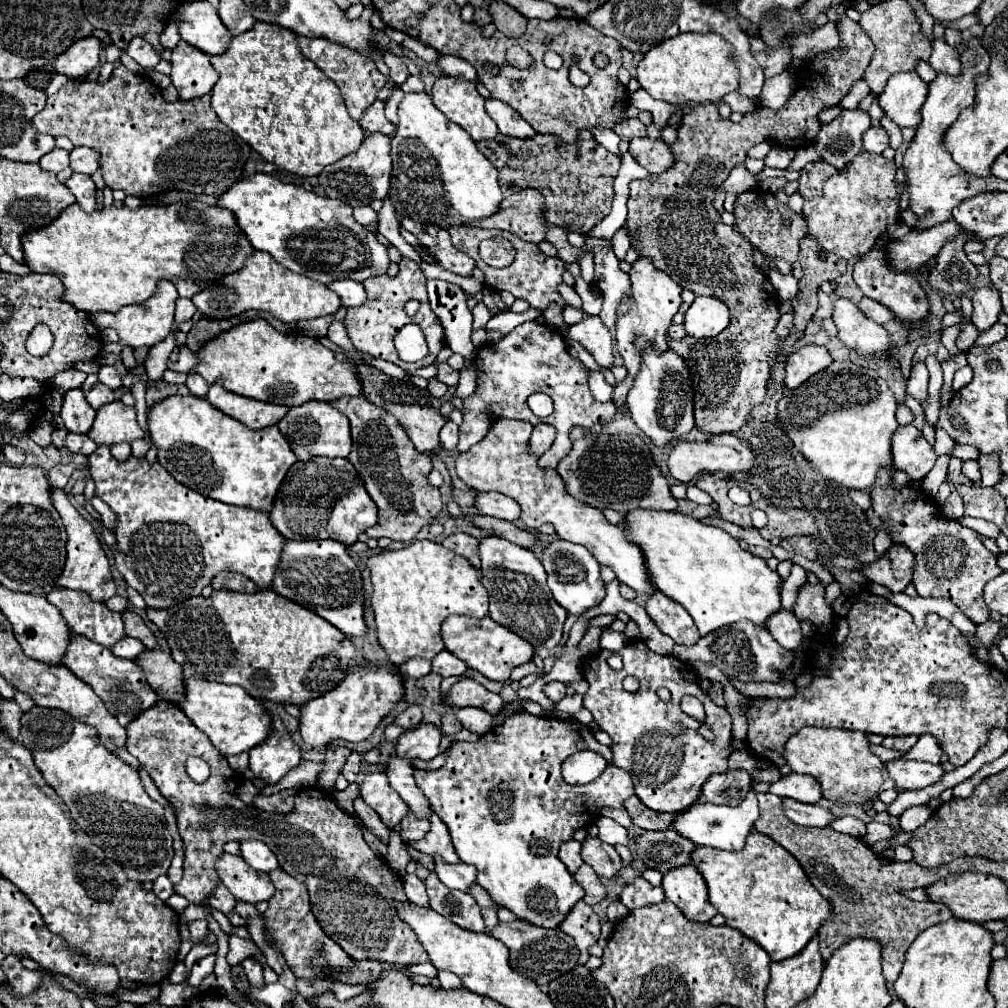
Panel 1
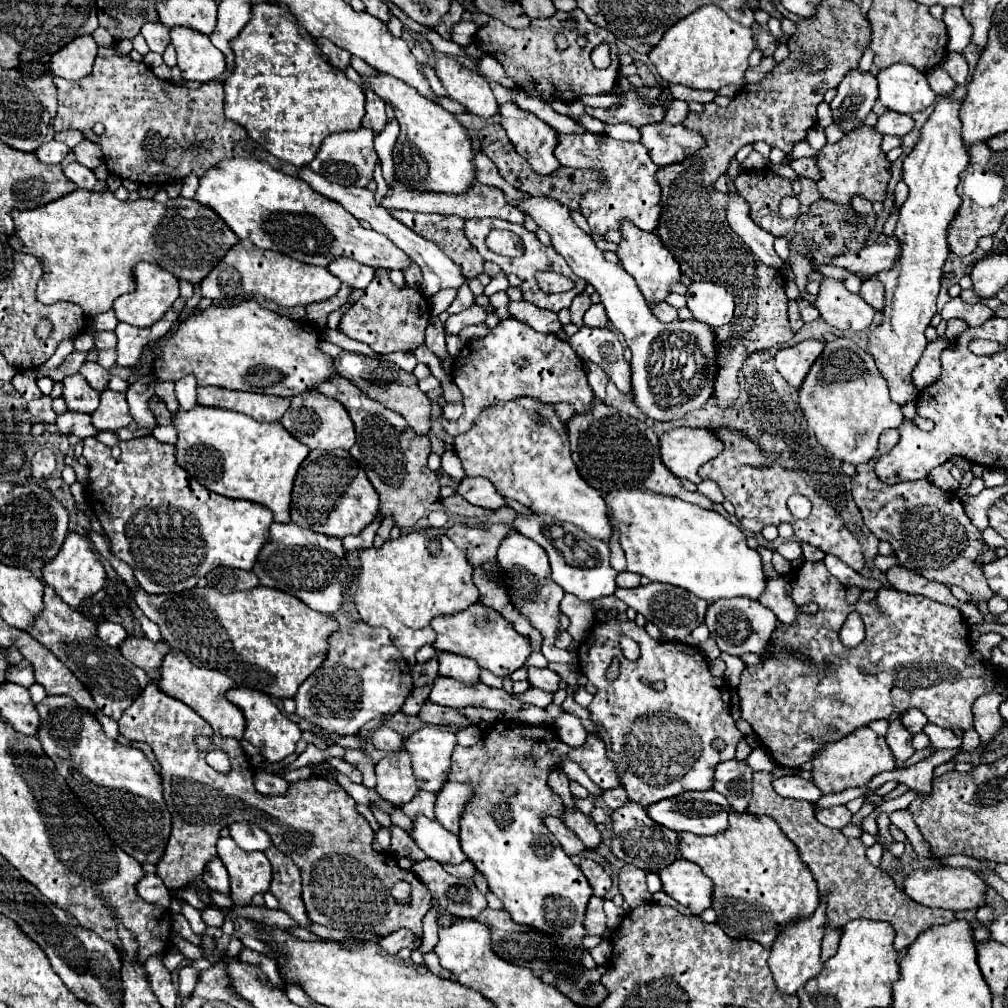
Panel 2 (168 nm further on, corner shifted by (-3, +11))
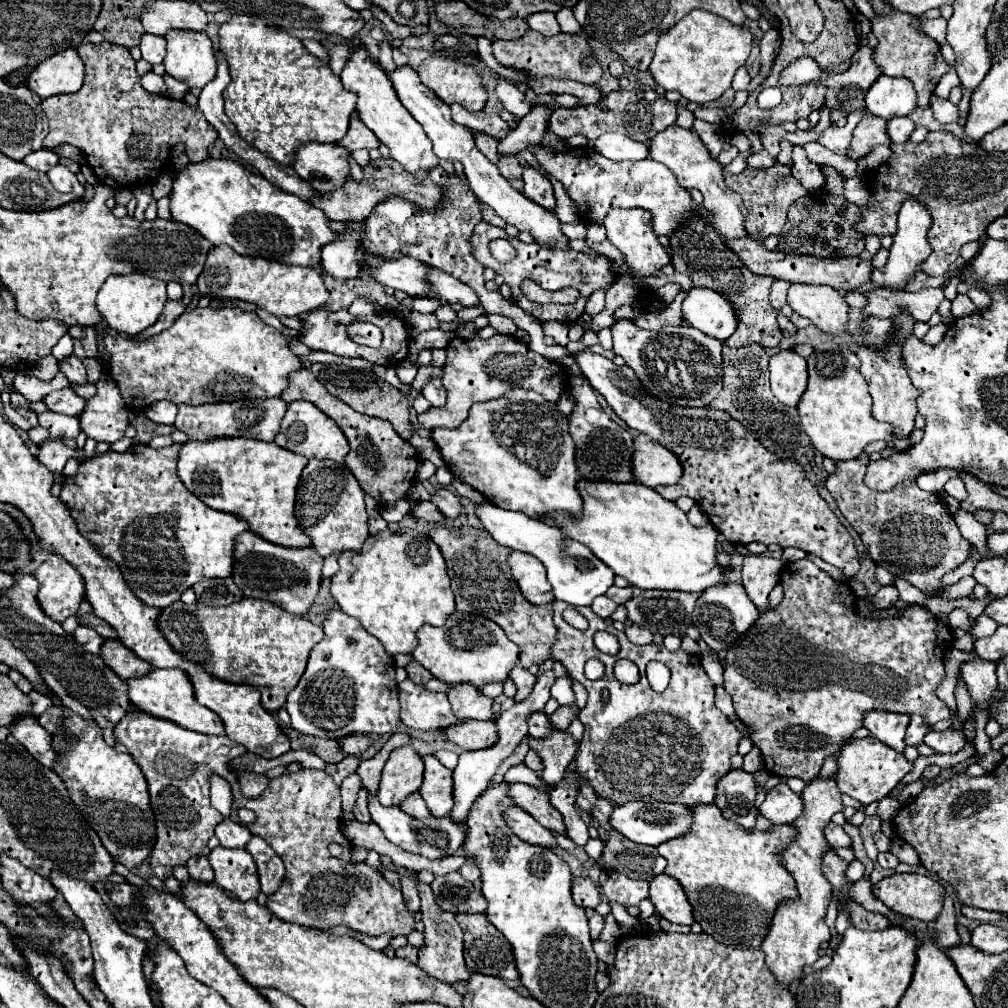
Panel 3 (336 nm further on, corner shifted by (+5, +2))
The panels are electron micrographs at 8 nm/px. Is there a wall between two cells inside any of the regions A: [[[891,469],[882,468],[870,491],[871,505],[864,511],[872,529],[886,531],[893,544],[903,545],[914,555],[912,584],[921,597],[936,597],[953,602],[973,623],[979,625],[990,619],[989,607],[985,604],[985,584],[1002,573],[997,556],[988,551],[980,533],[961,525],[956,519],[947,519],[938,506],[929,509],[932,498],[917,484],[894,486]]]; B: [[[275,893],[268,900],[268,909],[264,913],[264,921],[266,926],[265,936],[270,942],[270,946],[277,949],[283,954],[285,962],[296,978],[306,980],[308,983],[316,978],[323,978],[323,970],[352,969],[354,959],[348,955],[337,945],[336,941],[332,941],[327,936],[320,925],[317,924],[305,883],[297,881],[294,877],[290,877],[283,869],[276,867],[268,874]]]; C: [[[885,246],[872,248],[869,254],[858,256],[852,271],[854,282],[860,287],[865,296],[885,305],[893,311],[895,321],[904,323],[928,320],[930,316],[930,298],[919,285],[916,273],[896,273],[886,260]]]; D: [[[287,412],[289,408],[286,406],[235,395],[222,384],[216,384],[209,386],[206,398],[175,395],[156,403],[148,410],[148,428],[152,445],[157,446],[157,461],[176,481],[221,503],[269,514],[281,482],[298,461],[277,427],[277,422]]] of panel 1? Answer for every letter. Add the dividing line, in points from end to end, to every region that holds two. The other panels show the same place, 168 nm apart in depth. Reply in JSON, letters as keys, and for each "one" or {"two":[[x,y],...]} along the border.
{"A":"one","B":"one","C":"one","D":{"two":[[206,398],[215,408],[250,428],[258,429],[264,426],[276,425]]}}

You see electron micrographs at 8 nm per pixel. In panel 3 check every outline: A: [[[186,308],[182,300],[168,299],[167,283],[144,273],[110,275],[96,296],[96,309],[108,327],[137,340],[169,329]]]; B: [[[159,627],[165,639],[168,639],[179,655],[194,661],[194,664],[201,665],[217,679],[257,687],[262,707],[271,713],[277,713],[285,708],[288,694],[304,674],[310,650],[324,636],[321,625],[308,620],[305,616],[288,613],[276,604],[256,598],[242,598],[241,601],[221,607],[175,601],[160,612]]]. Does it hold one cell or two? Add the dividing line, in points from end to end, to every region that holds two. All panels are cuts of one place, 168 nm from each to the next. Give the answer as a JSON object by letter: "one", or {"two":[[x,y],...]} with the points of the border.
{"A":{"two":[[167,298],[157,320],[135,336]]},"B":"one"}

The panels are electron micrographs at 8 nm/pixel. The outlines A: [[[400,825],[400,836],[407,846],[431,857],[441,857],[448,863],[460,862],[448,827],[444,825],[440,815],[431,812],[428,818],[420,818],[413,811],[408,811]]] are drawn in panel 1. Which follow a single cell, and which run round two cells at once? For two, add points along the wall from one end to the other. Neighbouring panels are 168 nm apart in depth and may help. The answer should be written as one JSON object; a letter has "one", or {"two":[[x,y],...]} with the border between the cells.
{"A":{"two":[[428,818],[429,829],[425,836],[418,840],[403,839]]}}

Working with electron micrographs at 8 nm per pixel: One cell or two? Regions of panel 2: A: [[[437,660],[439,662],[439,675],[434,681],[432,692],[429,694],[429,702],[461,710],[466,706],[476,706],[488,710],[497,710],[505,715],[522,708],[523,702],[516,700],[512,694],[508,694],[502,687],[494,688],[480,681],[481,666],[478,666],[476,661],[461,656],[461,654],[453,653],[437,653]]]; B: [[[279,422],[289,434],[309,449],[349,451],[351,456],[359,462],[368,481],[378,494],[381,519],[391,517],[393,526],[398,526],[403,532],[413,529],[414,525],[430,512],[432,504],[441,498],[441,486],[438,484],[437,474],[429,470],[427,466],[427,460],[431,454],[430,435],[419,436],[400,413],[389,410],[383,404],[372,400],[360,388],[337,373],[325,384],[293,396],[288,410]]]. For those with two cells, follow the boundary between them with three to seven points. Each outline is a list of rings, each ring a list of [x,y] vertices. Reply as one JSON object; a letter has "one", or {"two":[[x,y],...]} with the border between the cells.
{"A":{"two":[[439,675],[454,677],[466,684],[472,684],[476,680],[479,681]]},"B":{"two":[[315,389],[339,401],[347,412],[353,423],[355,434],[355,440],[349,451]]}}

